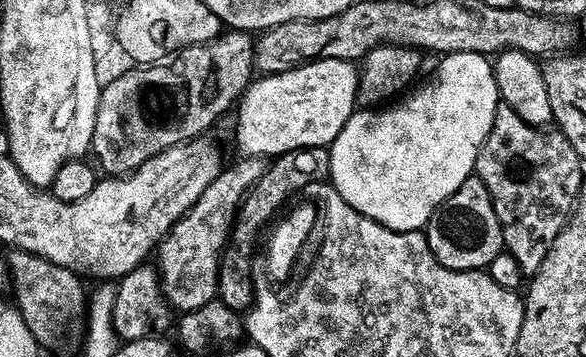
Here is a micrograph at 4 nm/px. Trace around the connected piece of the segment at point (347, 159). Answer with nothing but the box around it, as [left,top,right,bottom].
[329,52,501,230]

